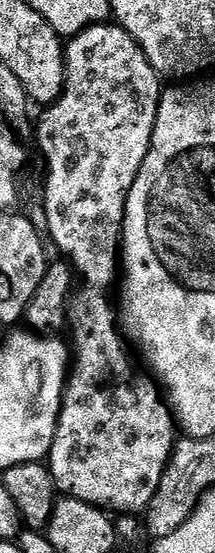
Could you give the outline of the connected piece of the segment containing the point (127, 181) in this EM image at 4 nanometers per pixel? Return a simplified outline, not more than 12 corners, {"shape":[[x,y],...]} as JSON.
{"shape":[[117,22],[39,120],[78,281],[56,493],[143,514],[177,425],[112,296],[161,77]]}

